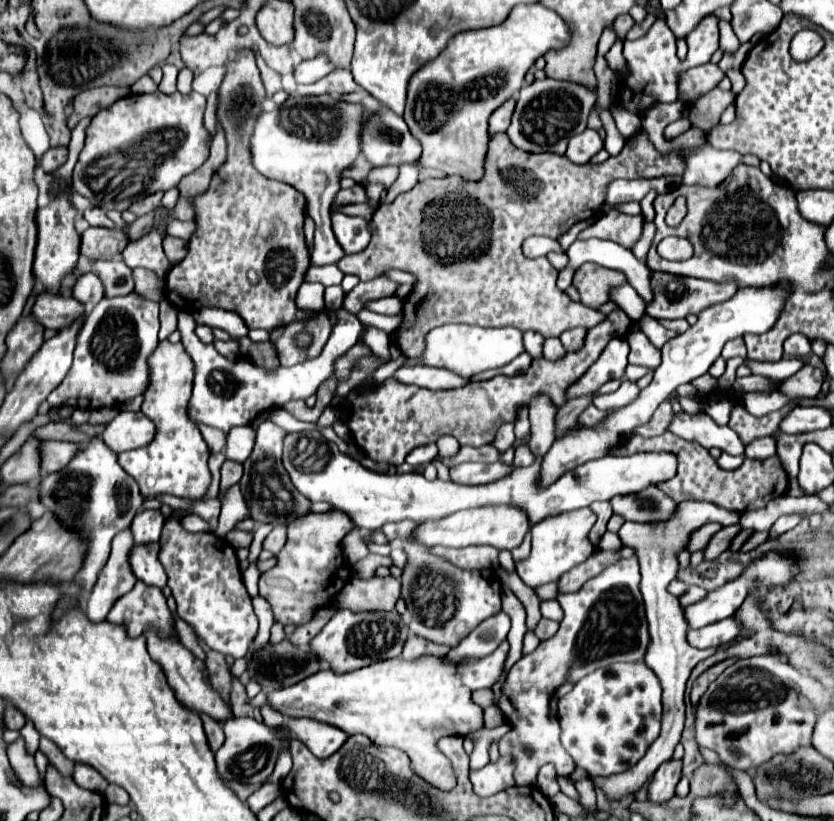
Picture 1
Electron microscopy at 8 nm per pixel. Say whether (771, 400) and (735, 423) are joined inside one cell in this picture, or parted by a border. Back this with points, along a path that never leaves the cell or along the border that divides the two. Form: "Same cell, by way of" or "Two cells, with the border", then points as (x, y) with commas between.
Two cells, with the border (739, 402), (743, 404), (743, 407), (751, 415), (762, 417), (763, 415), (780, 411), (793, 400)

